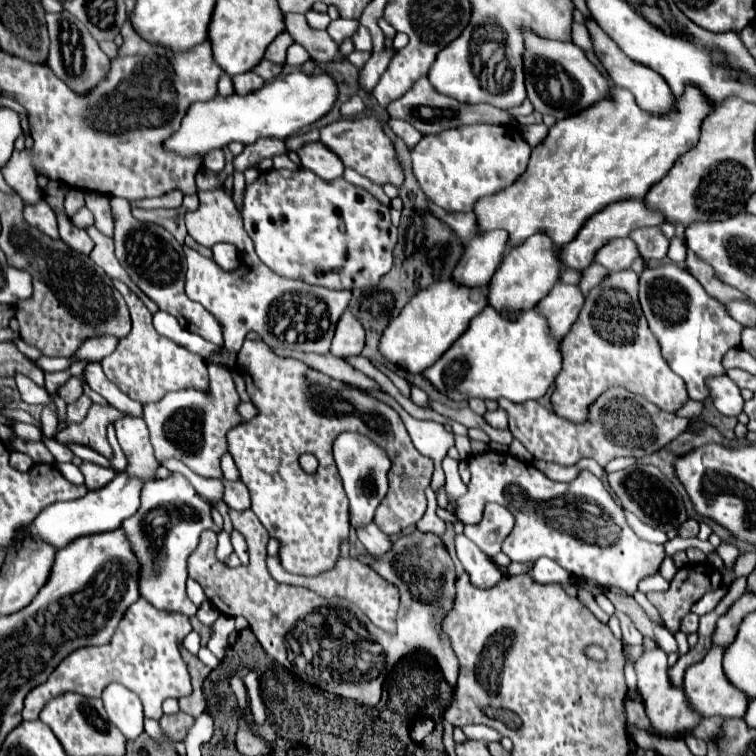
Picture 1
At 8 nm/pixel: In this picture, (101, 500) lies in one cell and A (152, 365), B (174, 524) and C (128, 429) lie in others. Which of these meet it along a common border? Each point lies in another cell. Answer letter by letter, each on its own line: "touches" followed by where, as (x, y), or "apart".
A: apart
B: touches (137, 508)
C: touches (135, 474)

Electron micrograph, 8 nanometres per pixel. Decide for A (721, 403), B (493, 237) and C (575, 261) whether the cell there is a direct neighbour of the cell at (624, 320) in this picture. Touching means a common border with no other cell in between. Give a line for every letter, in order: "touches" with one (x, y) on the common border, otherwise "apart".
A: apart
B: apart
C: apart

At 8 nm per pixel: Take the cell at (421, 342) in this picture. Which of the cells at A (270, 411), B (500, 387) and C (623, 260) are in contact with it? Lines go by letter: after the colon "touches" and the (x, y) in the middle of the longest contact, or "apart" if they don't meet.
A: apart
B: touches (456, 339)
C: apart

